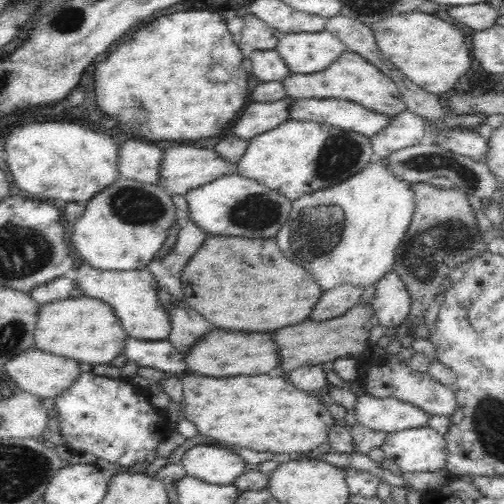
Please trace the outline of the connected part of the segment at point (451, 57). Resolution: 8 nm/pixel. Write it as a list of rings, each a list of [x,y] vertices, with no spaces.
[[[404,12],[392,15],[370,25],[376,44],[382,54],[414,84],[422,87],[433,95],[445,95],[459,86],[459,81],[465,76],[471,66],[470,52],[464,42],[464,35],[456,24],[444,21],[435,14],[425,12]]]

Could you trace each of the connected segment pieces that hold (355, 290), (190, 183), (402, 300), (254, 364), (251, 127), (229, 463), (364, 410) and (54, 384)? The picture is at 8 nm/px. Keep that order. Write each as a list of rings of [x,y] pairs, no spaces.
[[[342,284],[324,291],[318,302],[312,307],[312,312],[308,315],[307,320],[322,321],[336,318],[358,303],[363,292],[362,287],[350,284]]]
[[[185,142],[182,144],[169,144],[169,147],[164,149],[163,152],[158,187],[162,187],[171,196],[175,194],[185,195],[195,188],[212,183],[212,180],[216,180],[220,176],[238,172],[238,164],[222,159],[216,151],[199,148]]]
[[[391,270],[375,285],[376,292],[371,303],[376,323],[387,329],[393,326],[404,327],[411,307],[410,295],[404,282]]]
[[[212,330],[204,338],[196,341],[196,344],[183,355],[187,364],[187,370],[204,376],[224,378],[231,376],[254,376],[270,374],[272,369],[278,366],[280,357],[277,344],[270,338],[270,332],[228,332],[228,330]]]
[[[286,96],[272,102],[251,102],[238,114],[238,121],[232,128],[234,137],[250,140],[263,132],[276,128],[289,119],[289,106],[293,98]]]
[[[198,444],[186,450],[181,461],[188,475],[210,484],[232,485],[246,463],[231,449]]]
[[[368,393],[357,395],[355,415],[361,426],[386,433],[427,426],[430,416],[413,404],[396,398],[378,398]]]
[[[32,348],[14,355],[3,367],[22,390],[53,399],[82,373],[79,364],[77,360]]]

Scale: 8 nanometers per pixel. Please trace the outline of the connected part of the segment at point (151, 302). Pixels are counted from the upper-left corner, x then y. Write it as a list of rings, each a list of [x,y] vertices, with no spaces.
[[[83,262],[77,268],[77,273],[75,284],[82,289],[84,296],[109,304],[129,337],[140,340],[164,340],[170,334],[169,316],[156,294],[158,282],[149,270],[142,268],[133,271],[104,271]]]

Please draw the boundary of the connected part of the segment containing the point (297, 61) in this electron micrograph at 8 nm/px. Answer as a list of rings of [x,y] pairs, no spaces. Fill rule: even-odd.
[[[326,29],[322,32],[285,33],[276,45],[291,73],[309,75],[330,66],[346,45]]]

